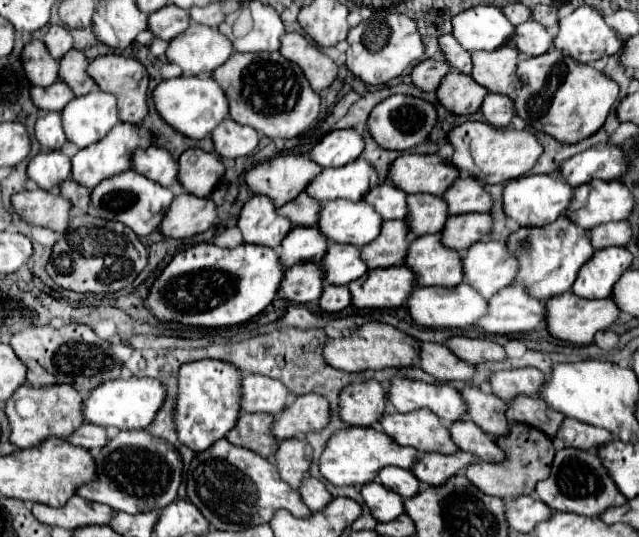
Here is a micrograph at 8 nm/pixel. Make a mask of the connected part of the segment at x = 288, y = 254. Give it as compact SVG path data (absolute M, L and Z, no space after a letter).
M293 227L281 243L281 261L287 269L299 261L321 261L327 249L329 239L321 237L317 227Z

